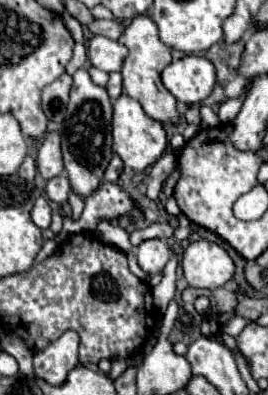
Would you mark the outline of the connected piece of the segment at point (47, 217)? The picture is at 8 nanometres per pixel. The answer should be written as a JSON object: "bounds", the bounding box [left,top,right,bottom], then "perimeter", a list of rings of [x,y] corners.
{"bounds":[31,197,51,229],"perimeter":[[[39,197],[35,201],[35,207],[31,211],[31,217],[33,217],[33,223],[37,227],[41,227],[41,229],[47,229],[51,225],[51,207],[49,207],[49,203],[47,203],[45,197]]]}

